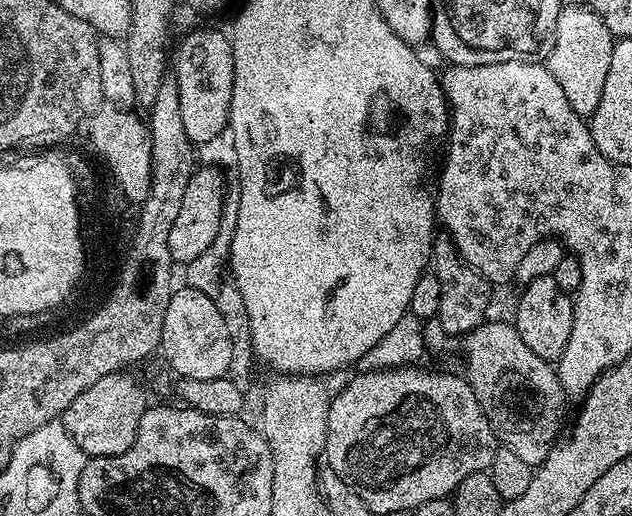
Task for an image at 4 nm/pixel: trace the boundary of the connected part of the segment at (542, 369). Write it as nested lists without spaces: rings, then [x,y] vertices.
[[[483,322],[462,340],[463,355],[467,358],[465,378],[496,440],[534,469],[556,446],[559,426],[563,423],[563,406],[568,406],[569,400],[563,394],[558,370],[548,360],[537,357],[525,341],[513,333],[510,322],[491,322]]]

